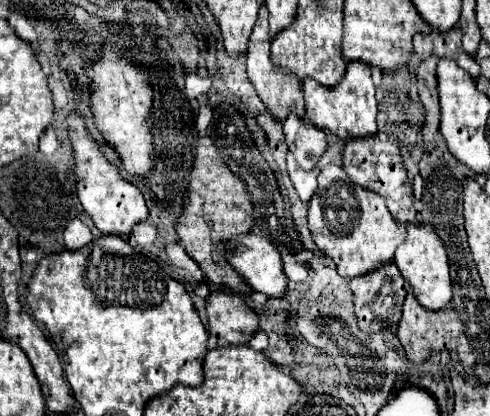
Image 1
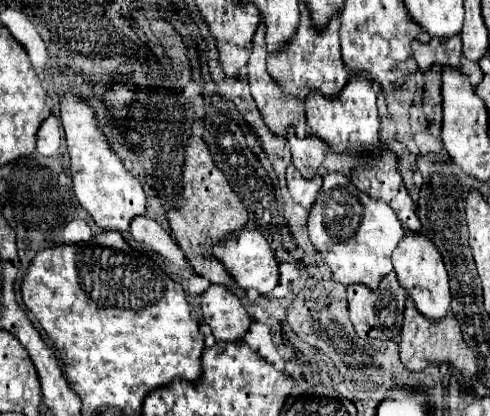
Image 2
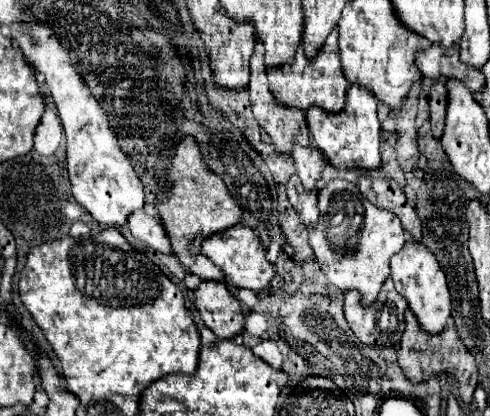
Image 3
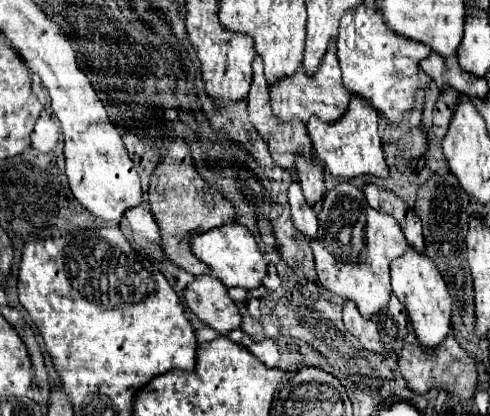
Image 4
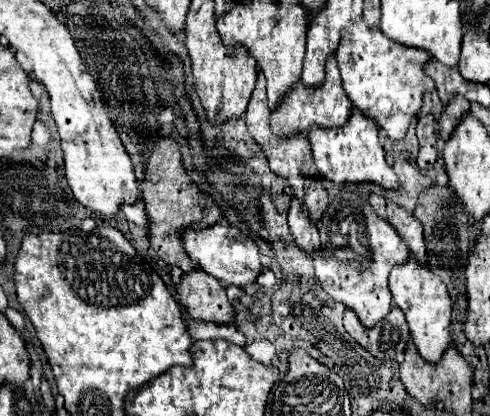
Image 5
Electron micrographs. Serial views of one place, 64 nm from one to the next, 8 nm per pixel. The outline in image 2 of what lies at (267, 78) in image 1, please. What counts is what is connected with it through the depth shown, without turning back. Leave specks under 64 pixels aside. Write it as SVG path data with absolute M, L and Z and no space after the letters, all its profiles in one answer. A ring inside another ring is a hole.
M260 22L256 34L254 34L254 40L252 40L252 56L248 60L248 82L250 82L250 90L252 90L252 96L260 108L260 114L264 118L264 122L268 124L268 128L278 134L278 136L286 136L288 128L294 126L296 128L296 134L298 136L306 136L308 134L308 124L306 124L306 118L304 118L304 102L298 98L298 96L292 96L292 94L284 94L280 88L280 84L276 84L276 80L272 80L272 76L268 76L268 68L266 68L266 44L264 44L264 22Z

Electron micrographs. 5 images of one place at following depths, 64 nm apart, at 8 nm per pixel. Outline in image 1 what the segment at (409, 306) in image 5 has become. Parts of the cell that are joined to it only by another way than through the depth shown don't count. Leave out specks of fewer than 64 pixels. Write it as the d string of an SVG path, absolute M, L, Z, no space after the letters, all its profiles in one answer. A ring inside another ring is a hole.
M418 222L406 226L406 240L398 246L394 254L394 262L400 268L402 276L410 282L414 296L424 308L430 310L442 310L452 300L452 280L450 280L450 264L448 256L444 252L444 244L440 244L440 236L436 236L436 230L430 224Z

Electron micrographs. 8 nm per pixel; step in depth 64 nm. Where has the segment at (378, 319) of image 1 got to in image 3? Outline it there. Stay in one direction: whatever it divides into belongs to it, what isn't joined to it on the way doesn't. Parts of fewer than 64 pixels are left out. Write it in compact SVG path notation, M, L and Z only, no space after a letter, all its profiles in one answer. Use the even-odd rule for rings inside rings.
M388 276L380 296L376 298L376 304L368 304L368 308L364 308L364 304L360 304L358 292L348 292L346 304L344 304L344 314L346 314L346 320L352 328L352 332L358 336L358 340L362 344L380 344L380 340L382 340L382 344L398 346L402 332L404 332L404 310L406 310L406 306L408 306L408 302L396 292L392 278Z

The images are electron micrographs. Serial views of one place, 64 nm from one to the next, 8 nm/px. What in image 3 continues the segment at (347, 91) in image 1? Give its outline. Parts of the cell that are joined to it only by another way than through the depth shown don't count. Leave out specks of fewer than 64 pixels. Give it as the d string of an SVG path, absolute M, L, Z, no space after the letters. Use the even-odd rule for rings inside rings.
M348 88L346 104L340 112L324 112L324 108L308 108L306 122L316 148L340 168L378 168L380 162L380 122L376 114L376 96L364 88Z

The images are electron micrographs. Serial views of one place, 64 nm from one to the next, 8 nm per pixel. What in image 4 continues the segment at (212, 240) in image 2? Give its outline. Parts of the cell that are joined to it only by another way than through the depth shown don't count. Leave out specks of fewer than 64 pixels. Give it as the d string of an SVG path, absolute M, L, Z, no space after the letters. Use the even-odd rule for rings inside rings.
M182 138L174 140L166 158L158 166L158 170L150 182L148 196L150 196L152 214L160 226L162 248L164 248L166 256L174 264L178 264L180 268L184 268L186 272L190 272L194 276L212 274L212 270L206 264L202 264L200 260L196 260L196 256L192 256L190 238L210 232L212 228L234 220L236 212L234 212L232 202L226 200L216 186L210 186L208 180L204 180L198 174L194 162L192 162L192 156L190 156L190 146Z

